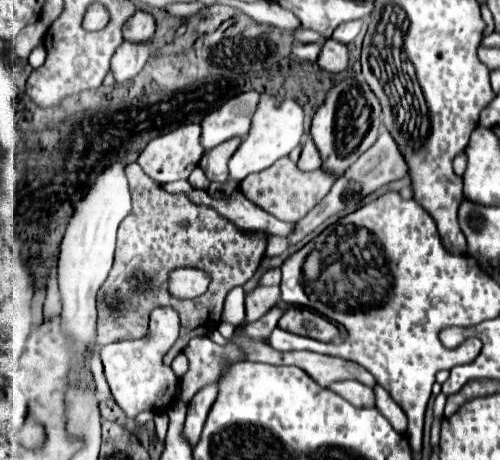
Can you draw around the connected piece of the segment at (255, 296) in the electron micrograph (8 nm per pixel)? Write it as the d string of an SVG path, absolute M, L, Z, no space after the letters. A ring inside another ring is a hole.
M252 290L246 294L246 318L244 324L250 324L264 316L280 300L280 290Z

